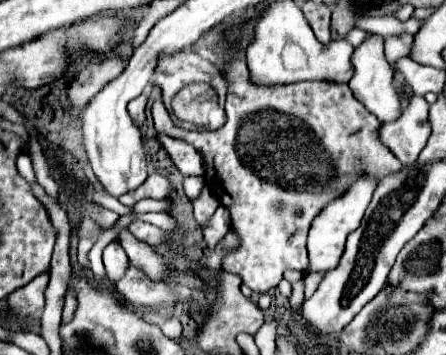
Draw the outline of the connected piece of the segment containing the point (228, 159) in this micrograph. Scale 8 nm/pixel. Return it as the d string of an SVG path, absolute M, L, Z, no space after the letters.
M235 52L235 56L223 62L219 70L227 80L227 124L219 132L183 132L171 122L169 112L161 108L159 100L153 104L151 114L157 132L195 146L195 150L203 156L205 168L209 168L209 172L213 174L211 178L207 174L207 184L221 202L221 206L229 210L231 228L239 236L239 246L225 252L221 268L225 272L239 274L243 278L243 284L247 284L253 292L263 294L277 288L287 268L301 272L309 268L309 262L305 262L307 230L313 216L317 216L327 202L331 202L335 196L341 196L357 174L369 172L383 178L387 172L399 172L401 162L381 142L381 122L377 120L377 116L371 114L353 96L347 84L329 80L307 80L293 84L261 86L251 80L245 56L241 52Z

